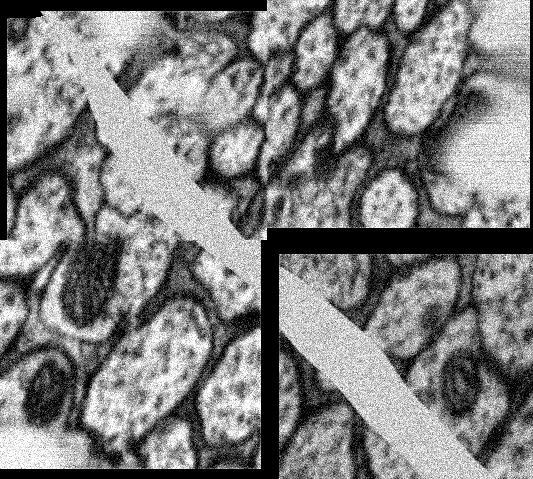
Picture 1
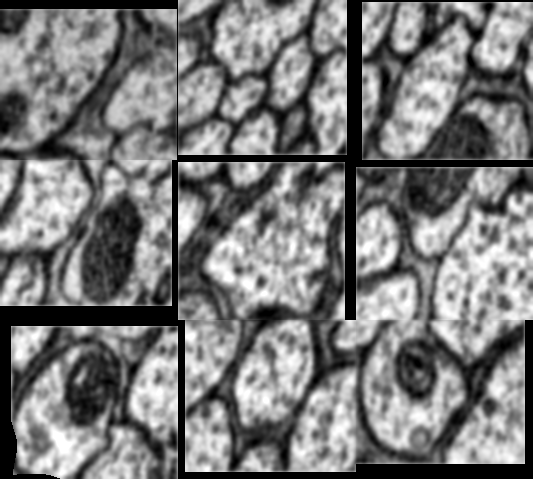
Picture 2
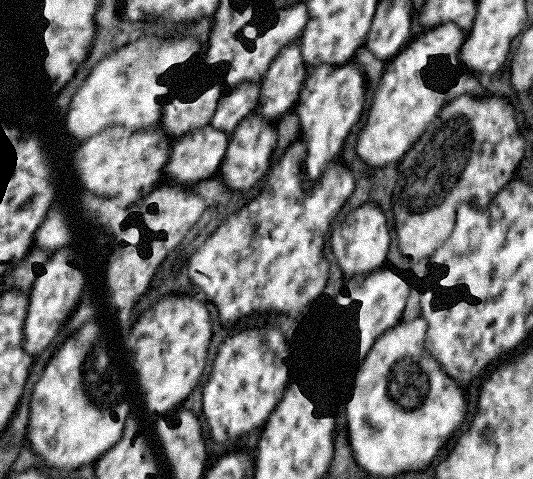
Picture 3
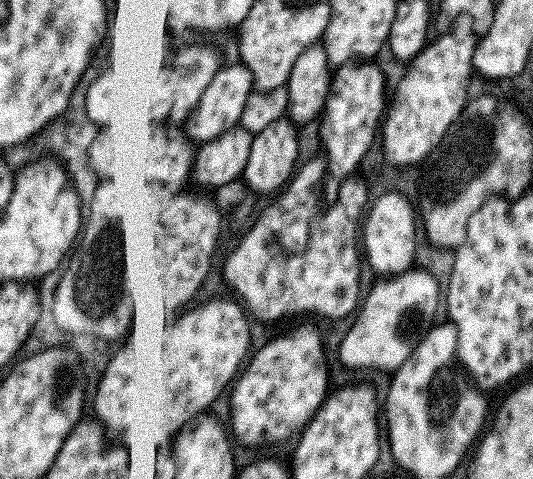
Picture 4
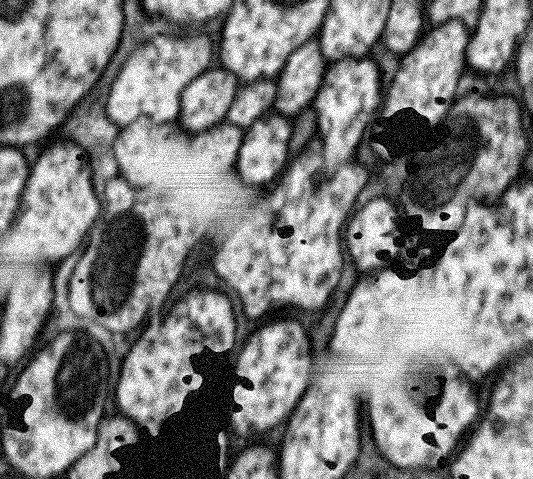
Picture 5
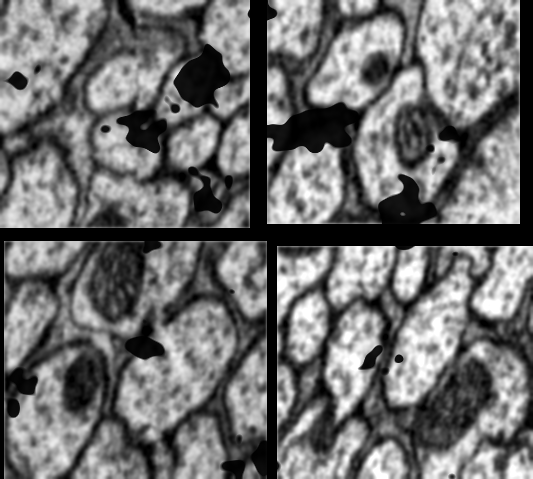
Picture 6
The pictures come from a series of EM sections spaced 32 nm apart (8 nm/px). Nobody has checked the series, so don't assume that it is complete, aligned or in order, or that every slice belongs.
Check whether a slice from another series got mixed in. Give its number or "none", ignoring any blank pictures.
none

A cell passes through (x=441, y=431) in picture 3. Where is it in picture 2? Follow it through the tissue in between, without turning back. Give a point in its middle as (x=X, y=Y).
(x=410, y=385)

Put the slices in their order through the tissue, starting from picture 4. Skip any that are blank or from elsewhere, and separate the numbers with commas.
4, 6, 1, 2, 5, 3

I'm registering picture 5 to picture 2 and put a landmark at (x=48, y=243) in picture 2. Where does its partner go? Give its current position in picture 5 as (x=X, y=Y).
(x=54, y=257)

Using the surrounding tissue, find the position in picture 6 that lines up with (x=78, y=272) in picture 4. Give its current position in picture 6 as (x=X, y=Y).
(x=93, y=273)

